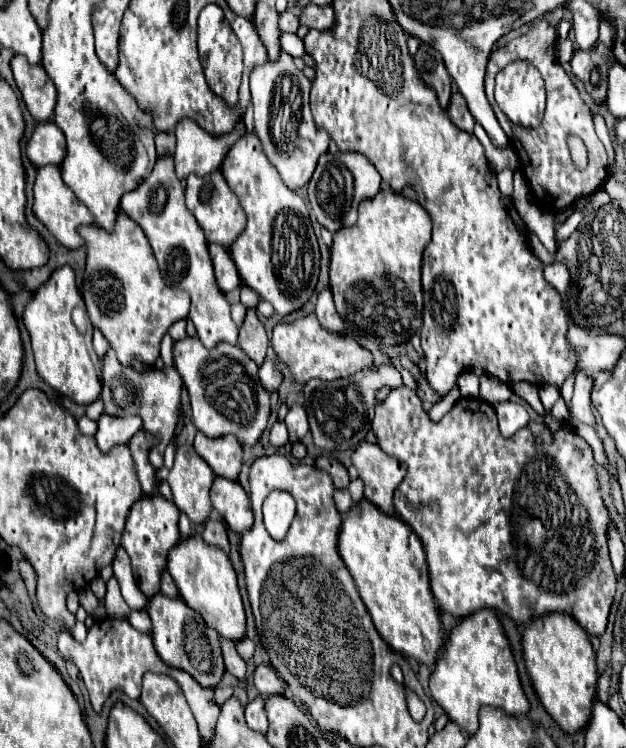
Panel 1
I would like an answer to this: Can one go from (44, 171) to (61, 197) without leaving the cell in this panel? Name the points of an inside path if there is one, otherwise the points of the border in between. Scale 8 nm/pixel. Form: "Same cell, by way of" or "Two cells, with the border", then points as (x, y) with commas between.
Same cell, by way of (52, 184)

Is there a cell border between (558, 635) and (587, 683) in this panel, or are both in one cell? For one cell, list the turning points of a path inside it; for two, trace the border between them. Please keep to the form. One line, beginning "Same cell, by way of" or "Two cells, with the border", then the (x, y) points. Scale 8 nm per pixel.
Same cell, by way of (572, 651)

